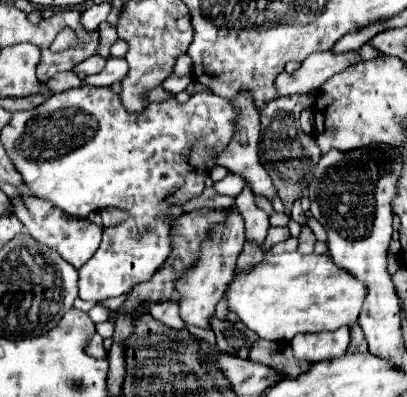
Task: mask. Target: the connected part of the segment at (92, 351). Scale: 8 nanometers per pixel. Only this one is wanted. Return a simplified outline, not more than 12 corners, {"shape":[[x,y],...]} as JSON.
{"shape":[[99,334],[91,338],[85,348],[93,358],[105,358],[103,338]]}

